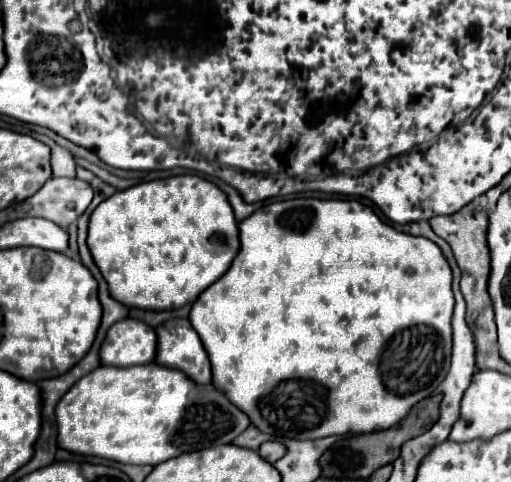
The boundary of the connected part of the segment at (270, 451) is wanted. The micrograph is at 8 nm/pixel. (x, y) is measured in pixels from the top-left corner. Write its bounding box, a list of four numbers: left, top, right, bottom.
[258,441,286,463]

